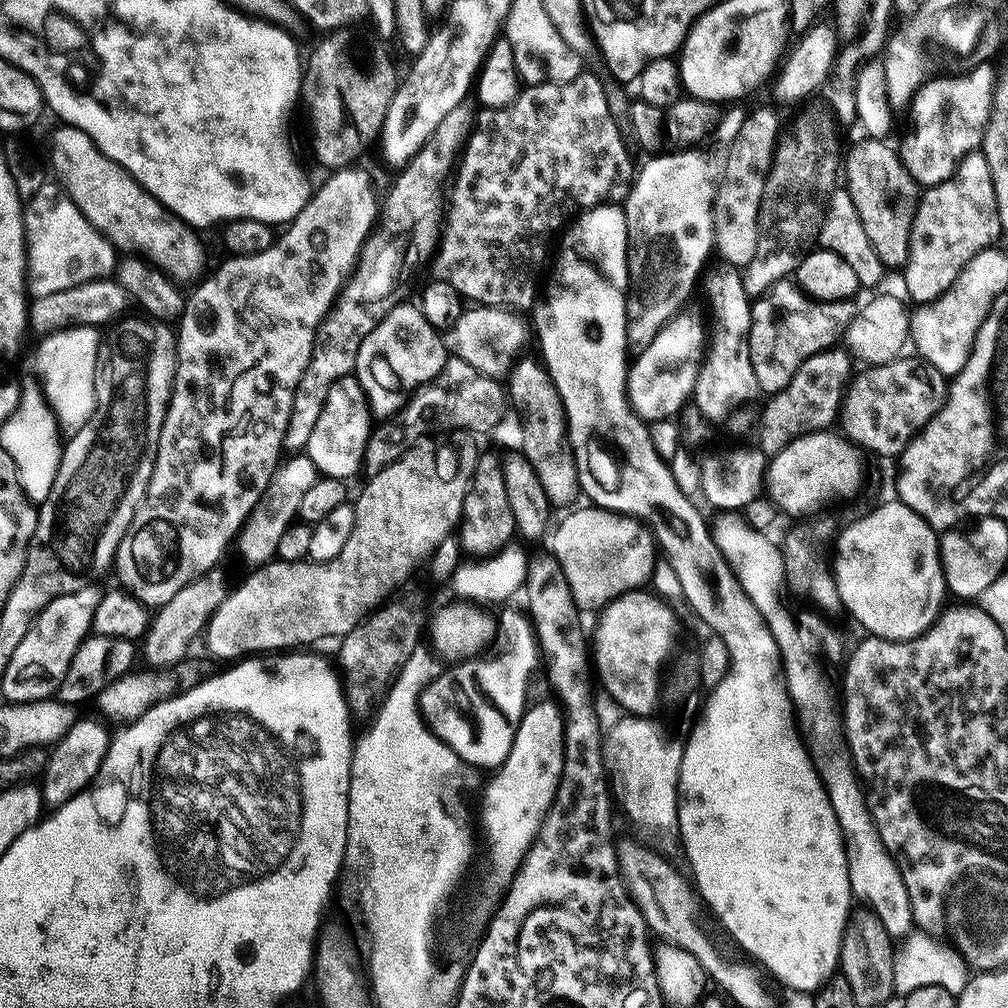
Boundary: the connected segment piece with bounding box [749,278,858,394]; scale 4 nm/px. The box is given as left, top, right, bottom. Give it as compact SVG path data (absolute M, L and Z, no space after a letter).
M791 279L779 280L768 293L759 297L752 306L752 325L749 332L750 365L753 367L756 388L764 394L781 392L798 374L798 366L814 354L833 347L848 331L850 322L856 316L857 305L851 299L842 301L815 300L798 283L791 284Z

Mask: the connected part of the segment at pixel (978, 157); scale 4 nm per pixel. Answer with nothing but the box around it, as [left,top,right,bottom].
[902,150,1000,301]

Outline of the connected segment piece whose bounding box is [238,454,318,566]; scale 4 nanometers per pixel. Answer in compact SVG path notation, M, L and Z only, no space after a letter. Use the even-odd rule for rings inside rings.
M299 454L287 460L288 457L277 467L266 490L260 495L259 502L252 507L252 512L238 533L240 556L246 563L252 564L248 566L269 563L276 556L278 538L282 538L282 530L286 530L297 519L306 490L310 490L310 486L314 486L318 478L314 462L307 455Z

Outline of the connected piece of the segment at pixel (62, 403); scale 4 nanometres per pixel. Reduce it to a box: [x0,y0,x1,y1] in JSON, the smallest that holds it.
[35,326,101,434]

